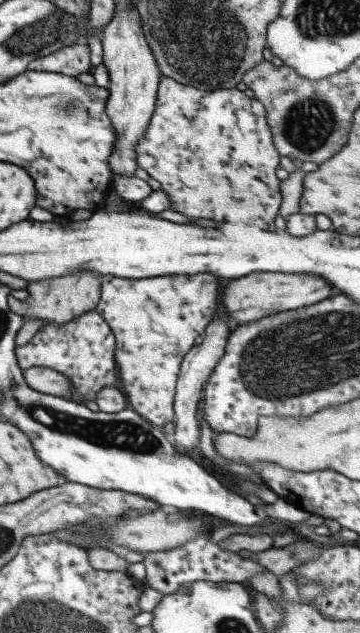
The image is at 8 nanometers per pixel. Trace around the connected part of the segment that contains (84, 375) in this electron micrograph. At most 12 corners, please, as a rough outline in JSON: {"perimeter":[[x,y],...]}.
{"perimeter":[[92,310],[41,327],[19,367],[68,377],[86,405],[121,388],[115,336]]}

